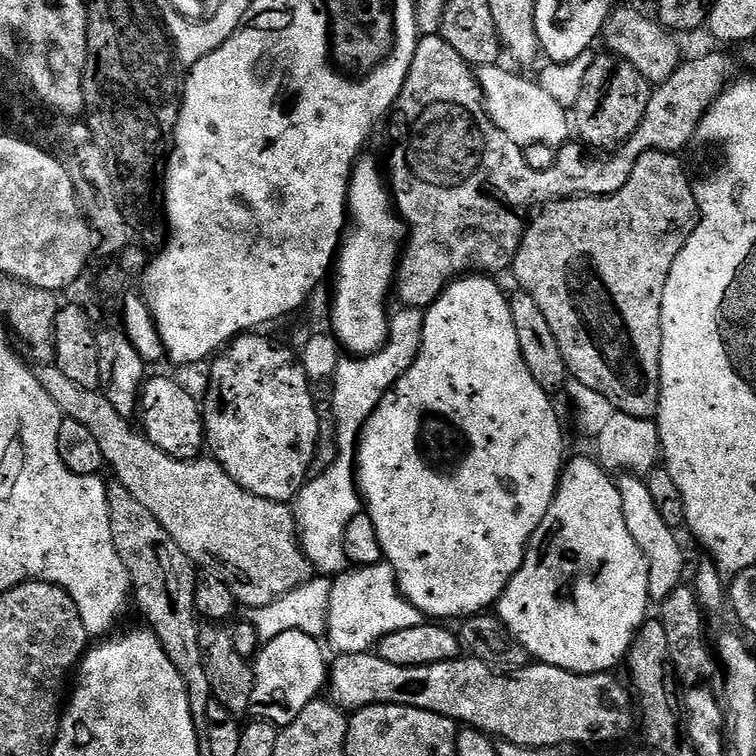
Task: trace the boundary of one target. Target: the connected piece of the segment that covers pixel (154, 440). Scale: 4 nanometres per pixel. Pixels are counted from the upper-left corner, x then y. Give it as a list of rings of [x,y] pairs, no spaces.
[[[156,376],[143,385],[140,393],[142,416],[144,412],[143,435],[149,442],[158,446],[175,460],[194,460],[205,451],[206,433],[204,430],[204,413],[199,399],[196,400],[176,380],[168,376]]]

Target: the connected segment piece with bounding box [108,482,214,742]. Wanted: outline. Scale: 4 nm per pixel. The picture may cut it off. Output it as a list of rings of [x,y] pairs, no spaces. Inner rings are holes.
[[[115,482],[108,484],[108,509],[110,510],[110,534],[114,534],[114,550],[118,550],[118,558],[122,558],[122,566],[128,571],[130,596],[134,608],[144,615],[147,627],[158,638],[162,650],[166,650],[166,658],[174,662],[174,670],[182,674],[182,682],[190,698],[190,714],[194,718],[194,726],[200,741],[207,741],[206,714],[208,707],[214,703],[202,666],[202,650],[199,649],[199,632],[202,624],[194,606],[194,590],[198,579],[198,569],[191,558],[182,554],[178,542],[162,530],[162,526],[126,490],[126,486]]]

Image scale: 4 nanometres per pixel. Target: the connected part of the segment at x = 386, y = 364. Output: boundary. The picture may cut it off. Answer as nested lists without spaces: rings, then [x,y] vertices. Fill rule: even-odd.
[[[401,307],[400,312],[393,311],[388,321],[388,340],[383,347],[373,356],[361,358],[342,358],[337,363],[336,375],[330,380],[332,386],[332,400],[330,407],[333,410],[334,422],[336,423],[336,441],[338,442],[338,454],[334,466],[326,470],[326,474],[312,476],[301,488],[294,501],[294,515],[298,529],[300,547],[304,549],[304,557],[309,565],[316,568],[324,576],[336,576],[343,568],[349,567],[348,555],[344,549],[346,538],[346,526],[362,512],[362,497],[356,482],[356,450],[360,443],[360,433],[363,432],[366,422],[374,414],[374,410],[382,402],[387,392],[403,378],[406,370],[418,358],[422,346],[422,334],[424,333],[424,312],[418,308]]]

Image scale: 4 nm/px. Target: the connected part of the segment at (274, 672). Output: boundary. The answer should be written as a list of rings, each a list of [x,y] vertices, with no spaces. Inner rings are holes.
[[[287,632],[278,634],[278,638],[267,641],[260,649],[260,655],[255,657],[254,669],[256,672],[256,681],[254,682],[254,692],[252,698],[251,715],[261,720],[268,721],[269,724],[283,726],[294,722],[298,714],[310,702],[321,695],[320,691],[325,691],[326,681],[330,675],[330,664],[326,659],[324,661],[325,649],[320,649],[321,641],[314,636],[307,636],[301,632]]]

